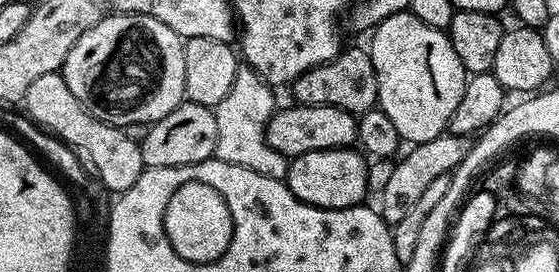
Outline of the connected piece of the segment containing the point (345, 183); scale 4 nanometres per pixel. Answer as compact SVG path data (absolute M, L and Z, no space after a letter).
M338 147L328 151L314 151L296 155L290 160L285 182L288 189L301 202L314 207L324 207L325 209L358 207L366 200L363 198L369 195L367 165L368 160L355 149Z

